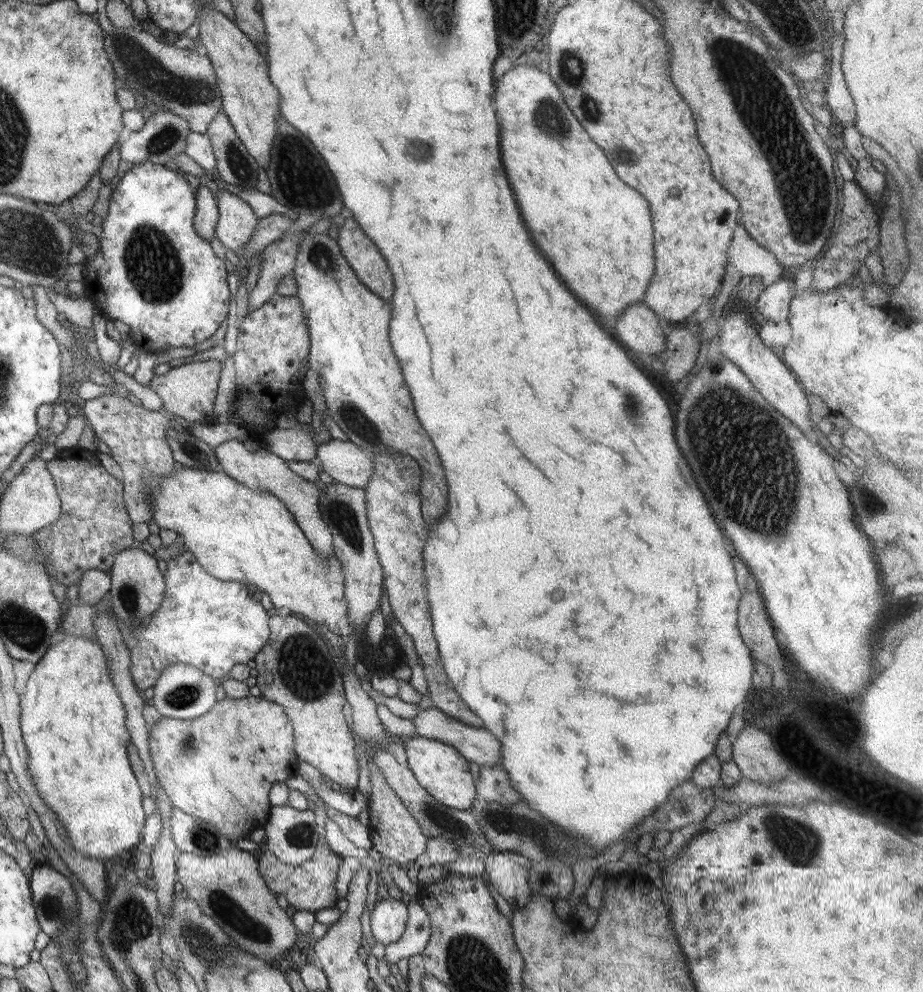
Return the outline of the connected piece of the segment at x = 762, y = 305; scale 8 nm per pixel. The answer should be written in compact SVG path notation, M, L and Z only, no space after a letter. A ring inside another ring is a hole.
M779 278L765 288L756 300L759 314L771 322L783 322L788 317L789 303L794 298L793 283Z

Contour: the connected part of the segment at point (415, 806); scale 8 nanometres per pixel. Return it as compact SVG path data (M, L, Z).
M380 750L374 756L371 756L371 762L379 768L389 788L392 788L395 796L405 805L409 814L416 820L423 836L426 836L428 839L433 837L444 838L457 849L458 856L461 856L461 858L476 856L482 860L485 855L497 852L494 846L487 842L487 838L483 836L483 830L475 822L475 818L471 816L469 810L467 812L464 810L451 810L451 808L447 808L447 806L437 802L421 788L412 772L409 771L409 768L404 768L397 764L391 753Z

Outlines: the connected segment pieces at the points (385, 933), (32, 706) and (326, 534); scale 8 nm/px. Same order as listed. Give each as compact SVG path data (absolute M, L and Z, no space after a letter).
M389 897L375 902L368 922L373 940L384 947L395 942L403 934L407 915L407 907L401 900Z
M67 634L61 642L49 646L37 661L37 664L34 664L34 669L25 683L25 692L19 697L18 705L20 708L20 731L28 754L27 772L31 774L40 799L45 801L45 804L56 814L56 817L65 827L66 835L72 847L77 852L84 854L86 858L95 857L99 858L99 860L111 858L111 856L120 854L123 851L133 851L140 842L140 830L146 816L143 814L143 809L141 809L142 794L127 758L127 747L130 738L124 723L126 710L119 698L119 693L111 682L105 655L96 638L91 640L91 638L85 638L85 636Z
M236 440L222 442L215 448L214 453L226 476L235 479L243 487L249 488L249 491L255 492L261 488L262 492L275 496L279 503L285 505L285 508L299 526L301 533L309 541L313 552L321 560L327 561L328 558L332 557L332 536L323 520L321 520L321 516L319 516L317 485L295 475L282 458L271 454L267 450L250 451L244 446L244 443Z

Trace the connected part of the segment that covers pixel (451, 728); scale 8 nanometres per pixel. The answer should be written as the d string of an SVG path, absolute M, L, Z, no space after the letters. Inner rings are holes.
M433 706L423 710L418 709L418 713L412 721L414 722L417 736L452 746L467 762L473 762L479 767L493 767L501 764L500 742L483 727L478 728L461 724L458 720L448 717Z

